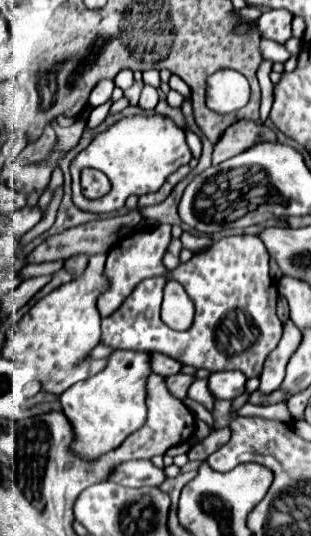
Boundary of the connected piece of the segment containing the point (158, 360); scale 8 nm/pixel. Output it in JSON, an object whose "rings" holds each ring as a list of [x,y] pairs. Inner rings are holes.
{"rings":[[[153,354],[151,368],[153,368],[153,372],[157,372],[157,374],[161,374],[161,376],[173,376],[173,374],[179,374],[179,372],[181,372],[183,364],[179,364],[179,360],[175,360],[175,358],[155,356],[155,354]]]}

